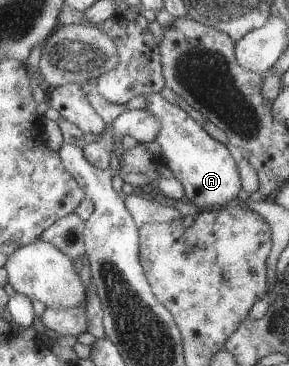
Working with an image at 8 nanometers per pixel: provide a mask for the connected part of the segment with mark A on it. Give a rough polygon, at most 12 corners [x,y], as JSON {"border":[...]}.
{"border":[[160,93],[144,110],[160,122],[159,159],[184,200],[214,209],[240,178],[225,143]]}

